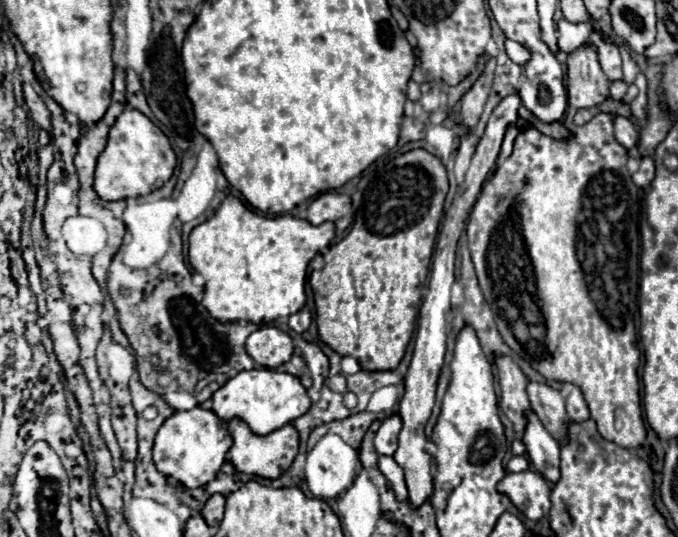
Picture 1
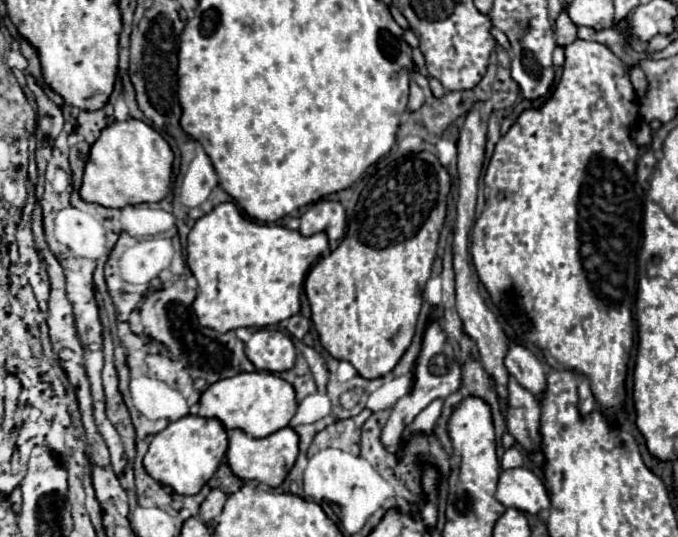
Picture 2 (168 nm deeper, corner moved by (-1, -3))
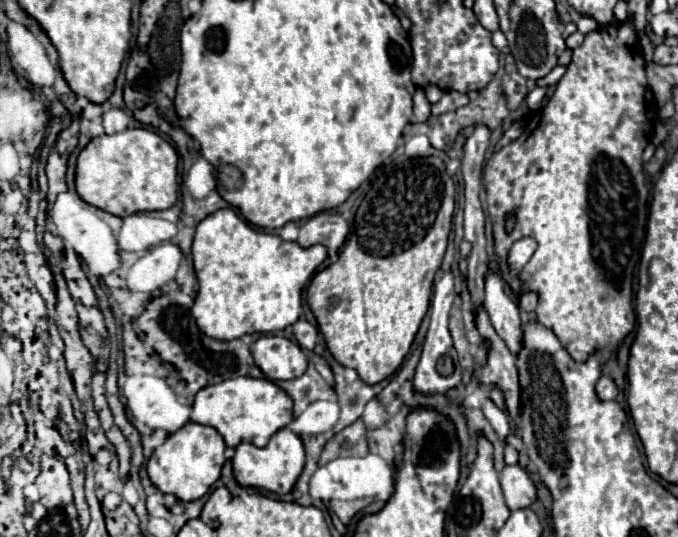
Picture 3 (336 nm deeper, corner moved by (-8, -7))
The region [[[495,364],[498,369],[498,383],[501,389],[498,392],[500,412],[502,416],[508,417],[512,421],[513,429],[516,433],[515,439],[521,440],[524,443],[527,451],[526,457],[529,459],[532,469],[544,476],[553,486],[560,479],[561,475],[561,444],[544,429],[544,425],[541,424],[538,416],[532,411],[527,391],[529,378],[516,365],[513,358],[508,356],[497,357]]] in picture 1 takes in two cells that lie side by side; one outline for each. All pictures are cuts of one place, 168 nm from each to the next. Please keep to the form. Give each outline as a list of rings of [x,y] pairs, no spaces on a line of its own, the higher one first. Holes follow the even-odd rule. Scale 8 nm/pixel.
[[[497,357],[495,364],[501,389],[498,392],[500,412],[512,421],[515,439],[521,440],[528,426],[528,413],[532,411],[527,391],[529,378],[516,365],[513,358]]]
[[[533,411],[528,413],[528,426],[521,441],[532,469],[544,476],[552,486],[555,485],[561,475],[561,444],[544,429]]]

